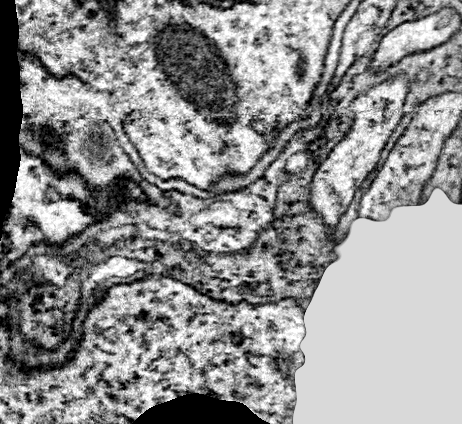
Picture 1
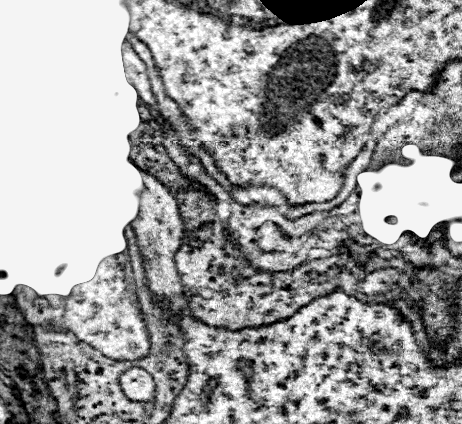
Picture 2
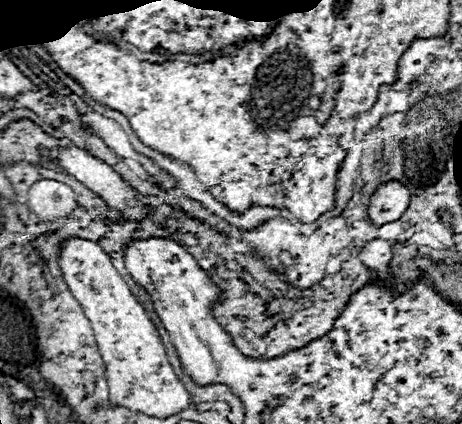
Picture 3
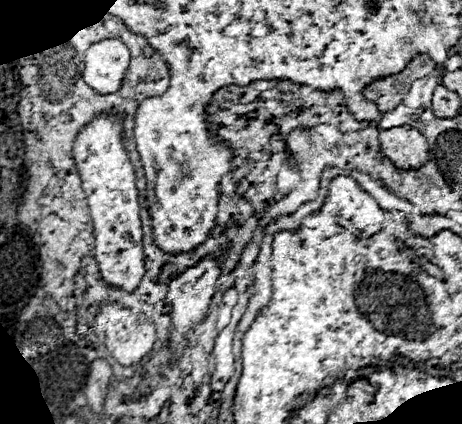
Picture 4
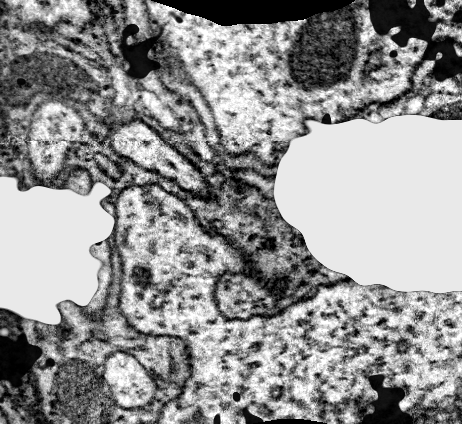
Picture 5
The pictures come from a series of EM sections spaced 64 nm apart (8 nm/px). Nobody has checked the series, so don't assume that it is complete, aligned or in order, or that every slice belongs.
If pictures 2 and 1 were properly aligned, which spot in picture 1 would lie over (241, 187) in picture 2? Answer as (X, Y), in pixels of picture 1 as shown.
(247, 161)

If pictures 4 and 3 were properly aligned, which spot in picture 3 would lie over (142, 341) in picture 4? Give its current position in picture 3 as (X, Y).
(59, 194)

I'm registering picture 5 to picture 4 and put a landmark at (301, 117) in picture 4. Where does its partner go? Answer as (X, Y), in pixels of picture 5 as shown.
(295, 265)

